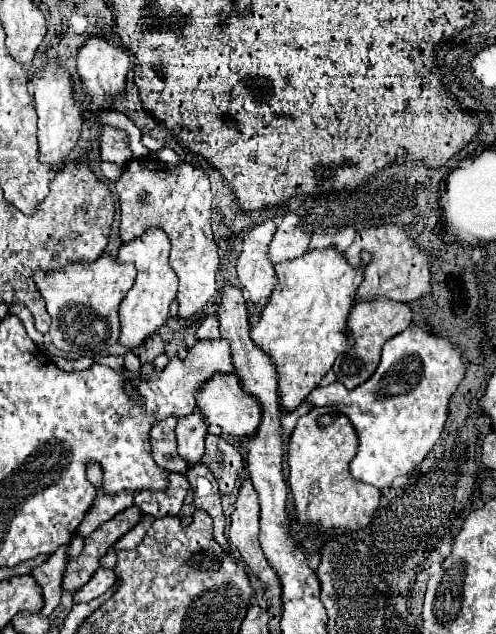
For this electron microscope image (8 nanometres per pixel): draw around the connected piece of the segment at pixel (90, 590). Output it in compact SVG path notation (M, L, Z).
M97 569L95 575L89 579L89 583L73 593L73 603L87 603L91 599L97 599L113 585L115 585L113 569Z

